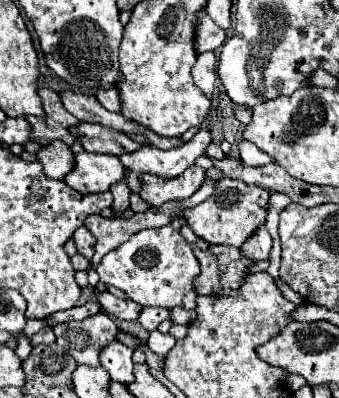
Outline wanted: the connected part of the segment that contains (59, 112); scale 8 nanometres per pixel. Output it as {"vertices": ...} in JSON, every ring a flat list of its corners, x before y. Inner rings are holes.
{"vertices":[[38,89,38,95,42,99,46,117,28,117,28,123,32,127,32,139,36,139,36,143,40,145,54,139,60,139,66,145,76,143,76,137,68,131,68,127,76,125,78,119,64,109,64,105,60,103,60,95,50,89]]}

